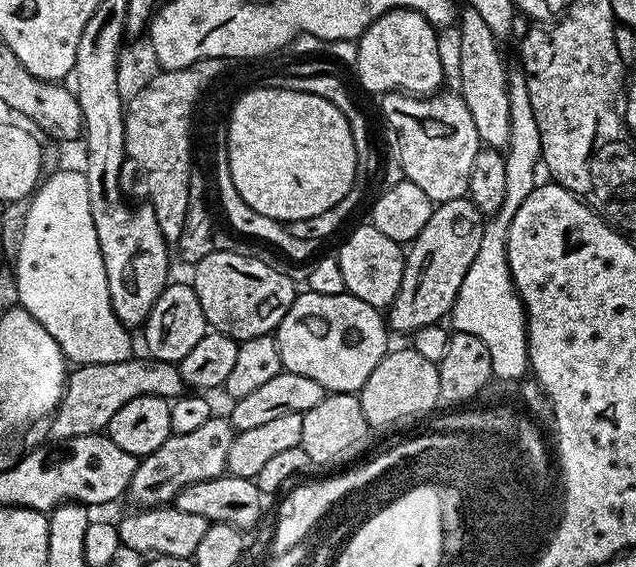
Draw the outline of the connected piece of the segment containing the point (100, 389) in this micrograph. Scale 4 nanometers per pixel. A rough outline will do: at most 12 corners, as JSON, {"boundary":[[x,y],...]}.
{"boundary":[[132,357],[70,370],[57,441],[104,432],[127,401],[172,401],[178,364]]}

